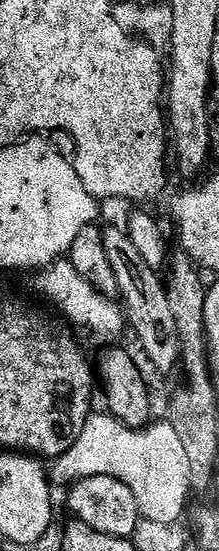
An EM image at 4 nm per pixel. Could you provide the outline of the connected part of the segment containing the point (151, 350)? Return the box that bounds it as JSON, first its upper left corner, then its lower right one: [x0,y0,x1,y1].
[102,228,184,373]

